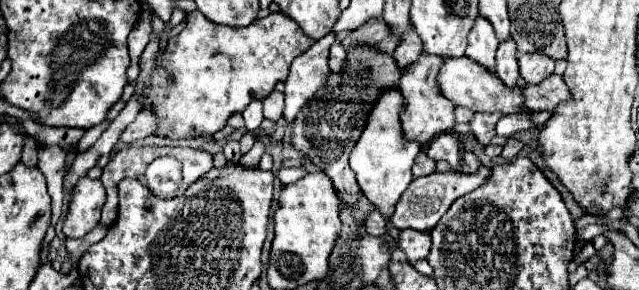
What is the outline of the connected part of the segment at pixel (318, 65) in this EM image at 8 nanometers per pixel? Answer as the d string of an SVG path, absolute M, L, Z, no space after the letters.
M329 33L317 39L297 61L291 65L291 73L285 81L285 119L291 123L297 113L309 103L315 93L325 87L331 69L329 69L329 47L335 43L335 33Z

